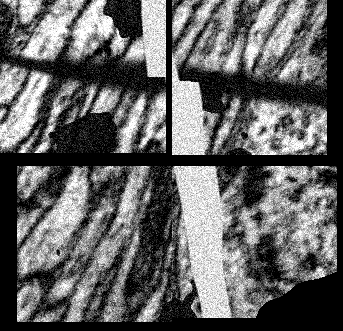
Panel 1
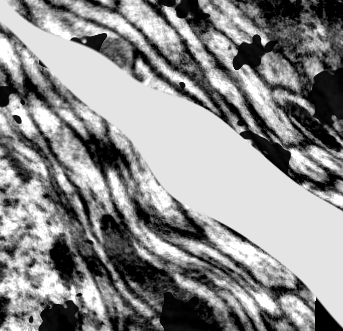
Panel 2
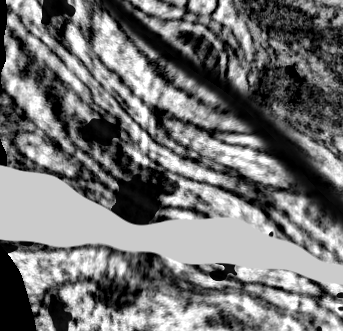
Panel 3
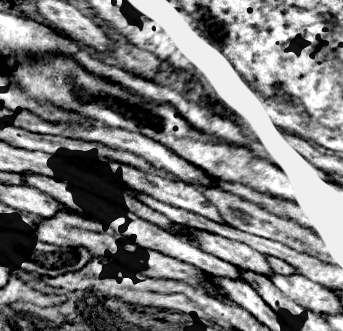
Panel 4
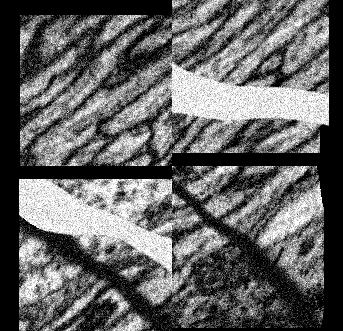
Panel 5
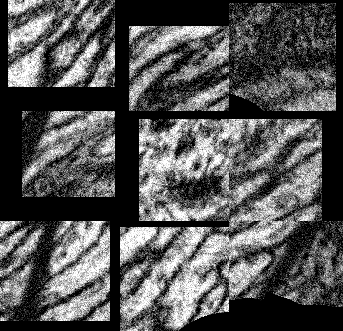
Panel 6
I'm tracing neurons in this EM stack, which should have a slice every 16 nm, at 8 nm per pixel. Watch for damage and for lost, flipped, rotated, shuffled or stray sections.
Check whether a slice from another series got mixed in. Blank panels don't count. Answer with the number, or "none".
none

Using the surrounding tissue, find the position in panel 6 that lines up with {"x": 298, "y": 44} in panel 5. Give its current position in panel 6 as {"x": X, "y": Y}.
{"x": 66, "y": 243}

